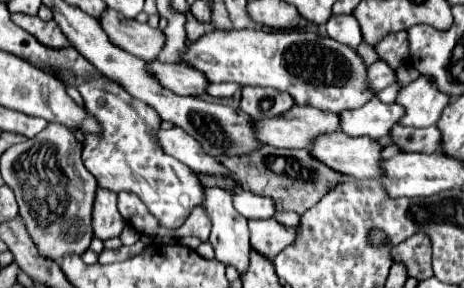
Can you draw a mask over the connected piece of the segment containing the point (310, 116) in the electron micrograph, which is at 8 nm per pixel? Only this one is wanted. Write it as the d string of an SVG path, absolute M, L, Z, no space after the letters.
M295 105L273 119L253 121L253 131L265 145L305 149L315 137L339 131L339 117L335 113L317 111L315 107Z

